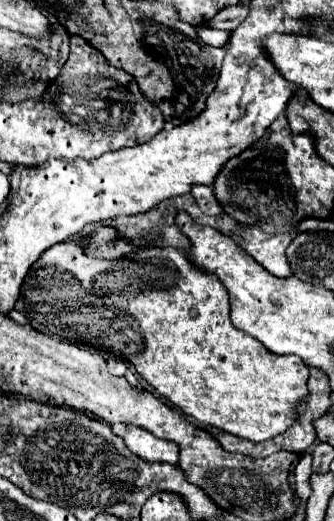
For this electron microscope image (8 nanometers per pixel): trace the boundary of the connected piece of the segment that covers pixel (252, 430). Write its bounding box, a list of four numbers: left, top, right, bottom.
[16,242,310,442]

